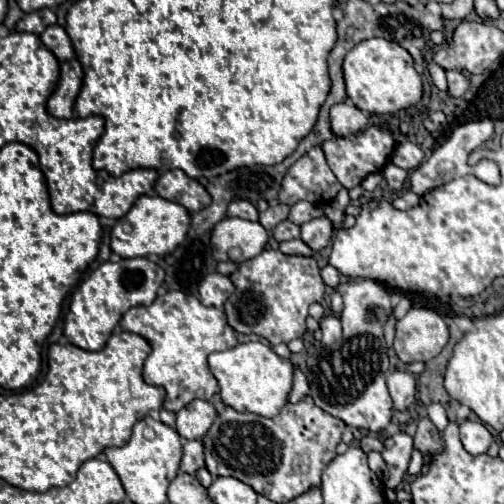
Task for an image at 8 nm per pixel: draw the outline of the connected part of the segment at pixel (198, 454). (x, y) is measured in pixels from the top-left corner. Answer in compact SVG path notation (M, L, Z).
M183 440L183 456L179 464L179 472L195 474L197 468L203 466L203 446L199 440Z

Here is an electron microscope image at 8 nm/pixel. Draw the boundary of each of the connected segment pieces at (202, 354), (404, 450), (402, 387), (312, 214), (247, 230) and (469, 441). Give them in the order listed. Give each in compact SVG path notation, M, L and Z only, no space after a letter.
M179 290L157 296L151 306L135 306L121 318L121 330L139 334L151 346L151 354L143 366L143 380L165 388L163 408L179 412L191 400L209 400L217 392L217 380L207 368L207 356L237 344L235 330L225 322L223 310L203 306L195 296Z
M399 432L395 436L389 436L385 438L383 442L383 460L387 462L389 466L389 478L386 481L386 486L391 486L391 488L397 488L401 478L405 476L407 472L407 466L409 466L409 460L411 460L411 450L413 450L413 438Z
M395 370L387 374L387 386L389 394L393 398L395 410L407 410L415 400L415 378L407 372Z
M297 202L297 204L291 206L289 218L287 218L287 220L291 220L291 222L297 224L297 226L301 226L301 224L305 224L305 222L309 222L309 220L321 216L321 214L323 214L321 208L317 208L315 204L309 204L309 202Z
M223 218L211 232L213 258L227 260L229 248L239 248L243 260L259 256L267 246L267 230L259 222L249 222L243 218Z
M465 420L459 424L459 428L461 428L461 442L469 454L479 456L479 454L487 452L489 444L493 442L493 436L481 422Z

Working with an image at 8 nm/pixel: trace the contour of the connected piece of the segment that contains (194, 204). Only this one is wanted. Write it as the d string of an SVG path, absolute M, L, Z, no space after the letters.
M181 170L161 172L159 178L155 180L153 190L157 196L177 202L177 204L185 206L189 212L207 208L211 204L211 196L207 194L207 190L197 180L189 178Z

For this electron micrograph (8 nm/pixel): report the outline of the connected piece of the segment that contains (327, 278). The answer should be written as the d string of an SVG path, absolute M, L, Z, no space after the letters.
M329 264L321 268L321 278L323 278L323 282L325 282L327 286L331 286L331 288L337 288L339 282L341 282L339 272L337 272L333 266L329 266Z

